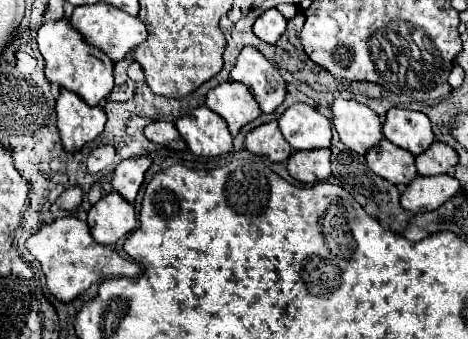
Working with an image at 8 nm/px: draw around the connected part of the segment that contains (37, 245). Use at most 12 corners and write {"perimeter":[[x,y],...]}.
{"perimeter":[[58,217],[26,239],[50,293],[68,303],[136,261]]}

